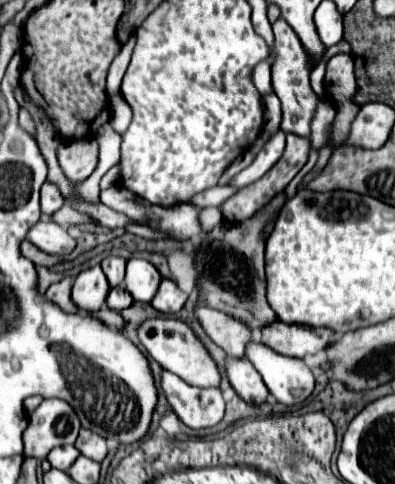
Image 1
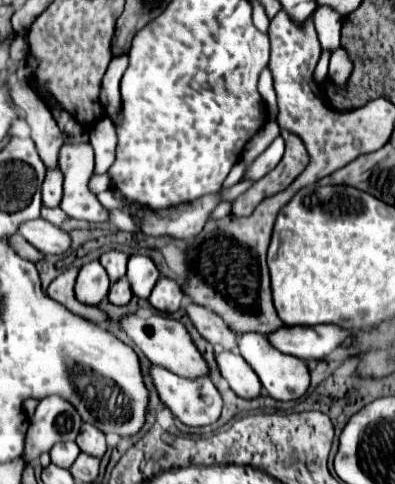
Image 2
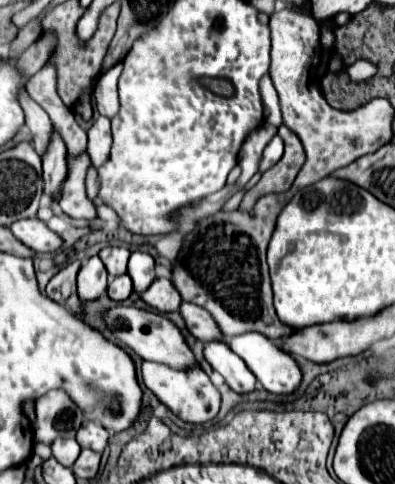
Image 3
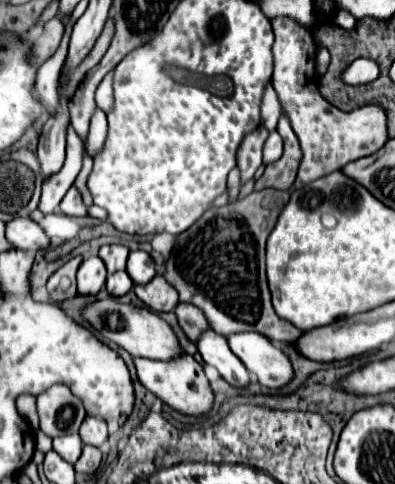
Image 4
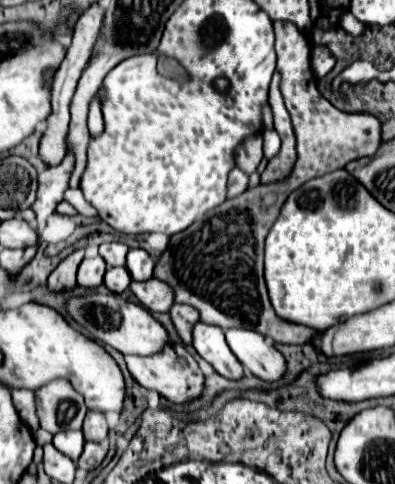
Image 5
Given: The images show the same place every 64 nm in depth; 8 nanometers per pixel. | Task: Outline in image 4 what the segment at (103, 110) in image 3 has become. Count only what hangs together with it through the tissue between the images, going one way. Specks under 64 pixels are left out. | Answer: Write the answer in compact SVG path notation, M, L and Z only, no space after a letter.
M112 72L104 76L104 80L100 82L98 90L96 90L96 104L98 108L102 108L104 112L108 112L108 108L112 108Z

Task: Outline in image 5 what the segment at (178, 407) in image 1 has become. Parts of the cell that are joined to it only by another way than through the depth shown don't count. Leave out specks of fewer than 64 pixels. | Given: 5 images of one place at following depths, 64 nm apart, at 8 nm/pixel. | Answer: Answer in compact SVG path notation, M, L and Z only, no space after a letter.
M166 344L160 352L152 354L152 356L136 356L136 354L126 354L124 362L132 374L132 378L148 388L148 390L156 390L158 394L162 394L164 398L168 398L170 402L182 404L188 402L192 398L196 398L202 392L202 384L204 384L204 374L198 368L196 360L184 350L184 346L178 344L178 354L176 354L176 346L174 344Z

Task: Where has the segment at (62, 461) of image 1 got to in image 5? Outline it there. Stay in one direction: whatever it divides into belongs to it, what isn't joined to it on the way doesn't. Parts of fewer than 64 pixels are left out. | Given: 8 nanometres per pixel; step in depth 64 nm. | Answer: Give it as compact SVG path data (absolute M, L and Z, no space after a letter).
M68 430L68 432L58 432L54 434L52 444L56 446L56 450L60 450L62 454L70 456L72 460L80 458L80 452L84 448L84 432L82 430Z

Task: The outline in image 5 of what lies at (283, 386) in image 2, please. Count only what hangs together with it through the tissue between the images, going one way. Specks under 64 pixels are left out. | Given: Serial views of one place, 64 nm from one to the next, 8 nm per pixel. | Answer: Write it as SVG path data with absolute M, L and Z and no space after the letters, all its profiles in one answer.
M228 328L224 334L232 354L248 372L262 380L278 380L284 374L284 356L264 336L246 328Z

